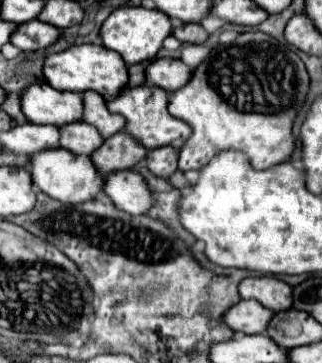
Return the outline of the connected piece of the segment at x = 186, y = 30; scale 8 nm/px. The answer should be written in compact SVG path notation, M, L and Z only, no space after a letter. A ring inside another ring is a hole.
M185 23L173 29L173 35L181 41L181 43L203 43L209 33L199 25L199 23Z

